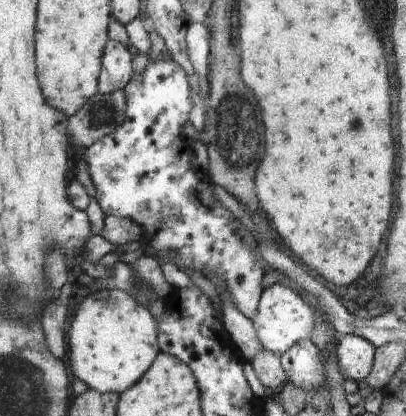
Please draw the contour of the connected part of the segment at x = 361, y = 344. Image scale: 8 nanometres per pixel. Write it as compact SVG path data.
M343 335L336 342L335 356L345 380L360 384L372 370L374 346L358 335Z

